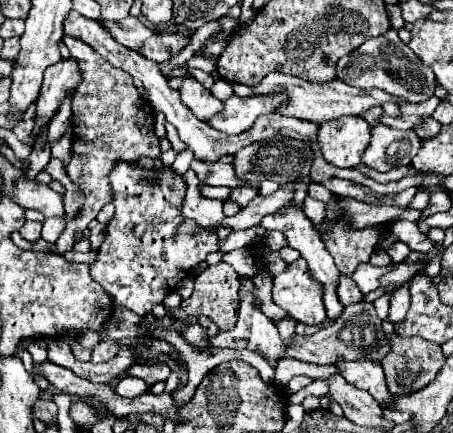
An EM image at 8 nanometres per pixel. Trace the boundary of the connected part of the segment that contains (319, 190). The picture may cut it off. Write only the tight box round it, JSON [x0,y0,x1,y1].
[308,183,384,275]

